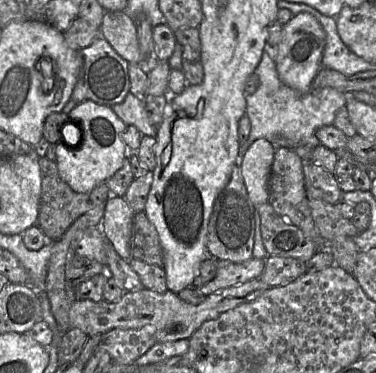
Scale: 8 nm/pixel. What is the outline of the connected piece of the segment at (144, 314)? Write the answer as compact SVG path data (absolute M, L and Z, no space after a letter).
M253 279L240 285L228 287L210 294L198 305L180 300L176 293L166 291L156 293L151 290L126 292L118 302L94 302L76 300L69 310L71 328L78 328L88 336L101 336L112 329L140 329L146 326L153 328L157 343L189 339L205 322L220 316L239 305L249 303L269 289L263 281Z

